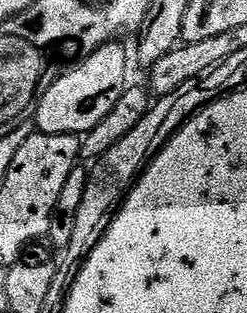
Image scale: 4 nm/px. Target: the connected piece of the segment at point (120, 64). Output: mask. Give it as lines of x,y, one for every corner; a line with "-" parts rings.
120,42
104,44
94,54
85,56
74,68
63,72
46,90
36,108
34,124
39,131
46,134
70,134
80,136
94,130
110,110
114,110
118,98
122,98
124,89
129,87
128,80
128,52

